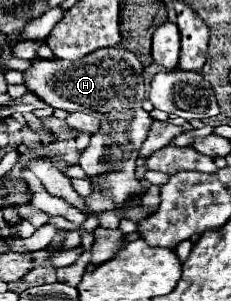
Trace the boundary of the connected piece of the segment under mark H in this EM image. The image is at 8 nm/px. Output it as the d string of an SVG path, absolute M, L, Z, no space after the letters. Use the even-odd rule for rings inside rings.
M107 47L97 49L95 53L89 53L89 57L81 57L81 61L75 63L61 59L33 59L31 67L23 75L27 89L37 93L37 97L41 97L47 105L65 111L93 109L101 119L101 129L91 135L89 147L79 159L79 165L85 169L89 179L93 179L93 193L85 199L87 207L93 213L123 211L133 197L141 197L143 189L139 179L135 179L135 161L153 119L141 107L145 99L145 83L143 65L139 59L121 47ZM109 175L119 175L119 183L111 181Z

